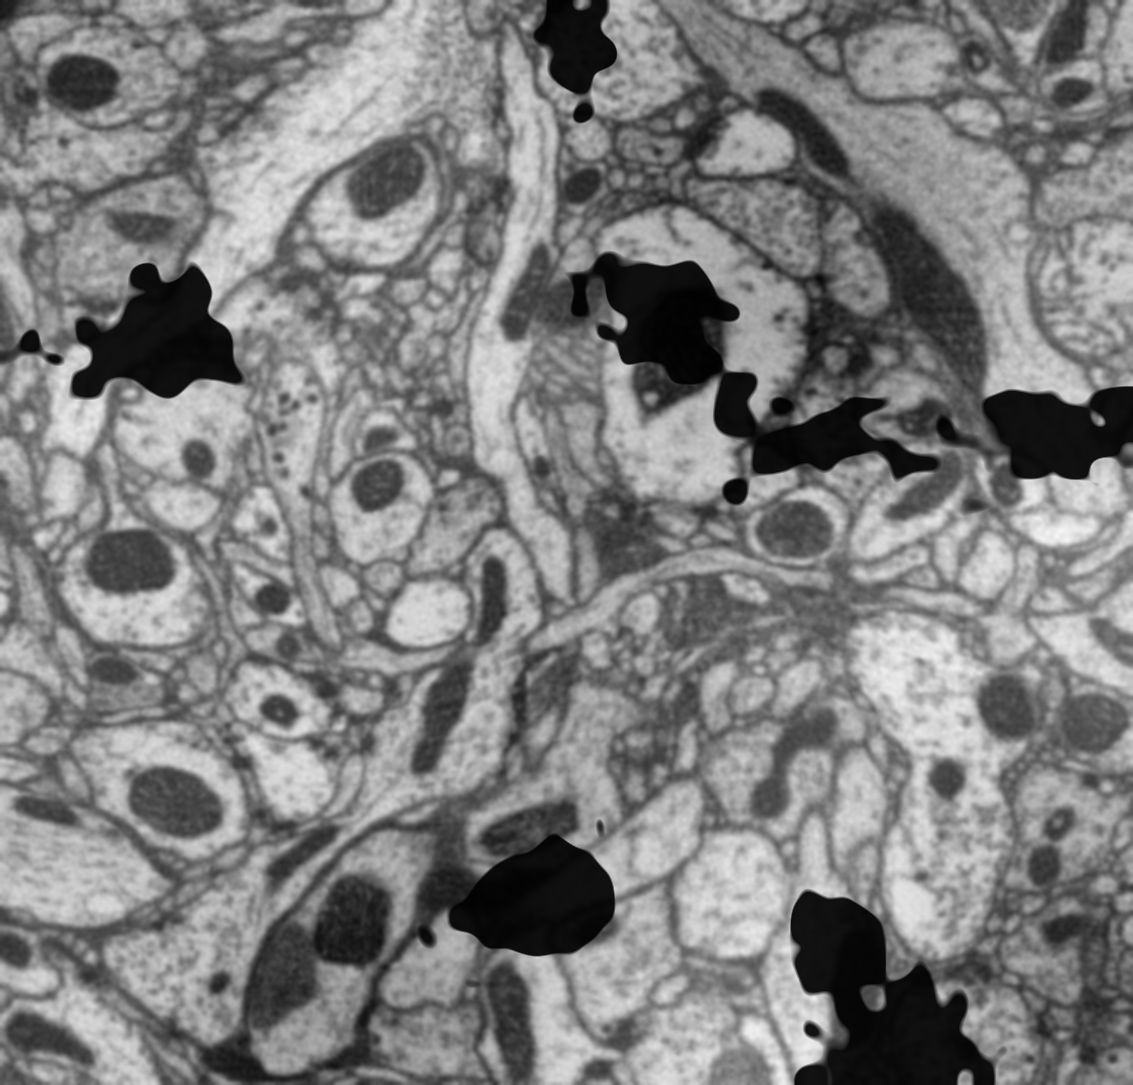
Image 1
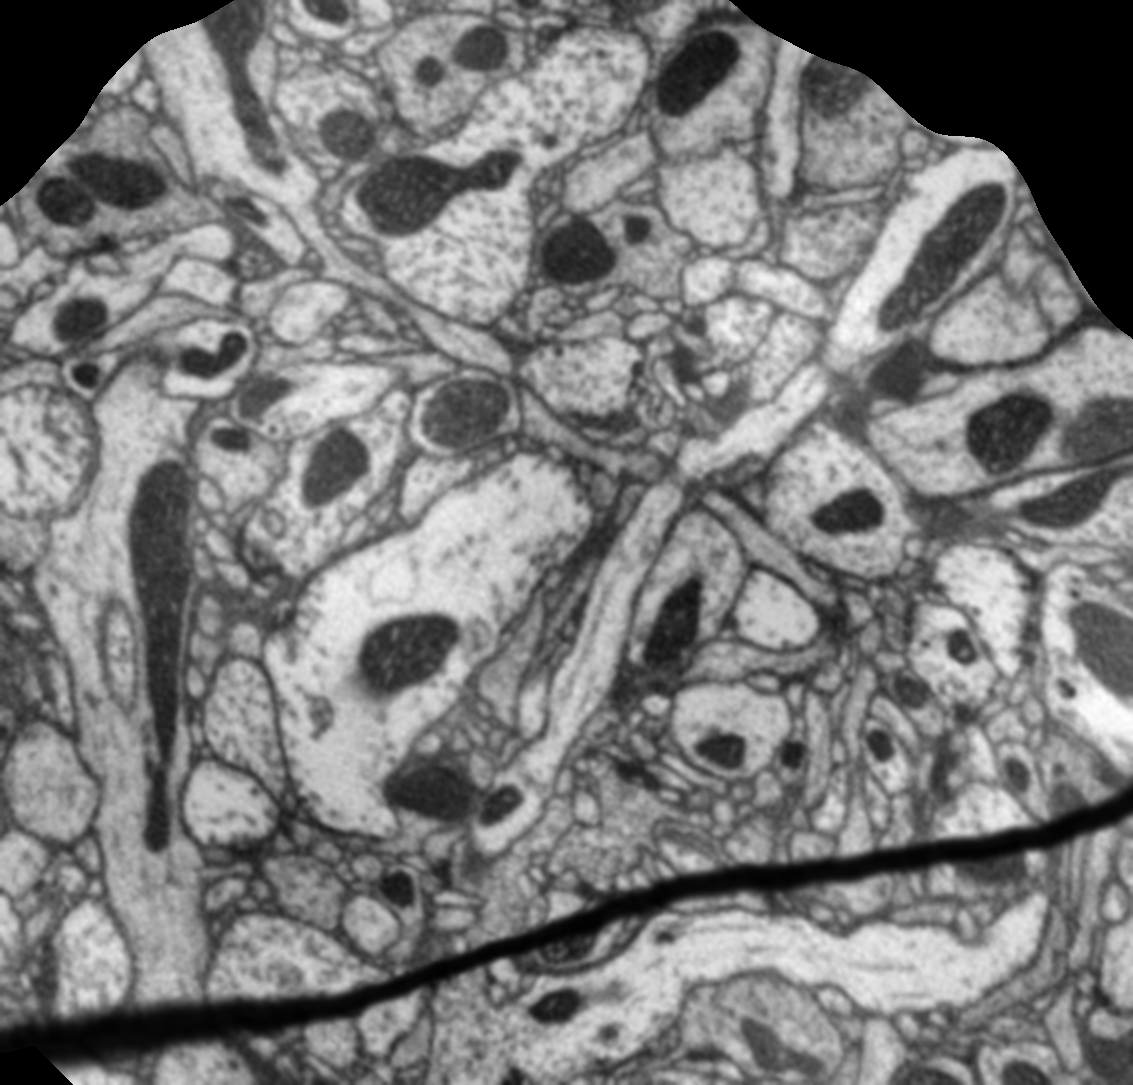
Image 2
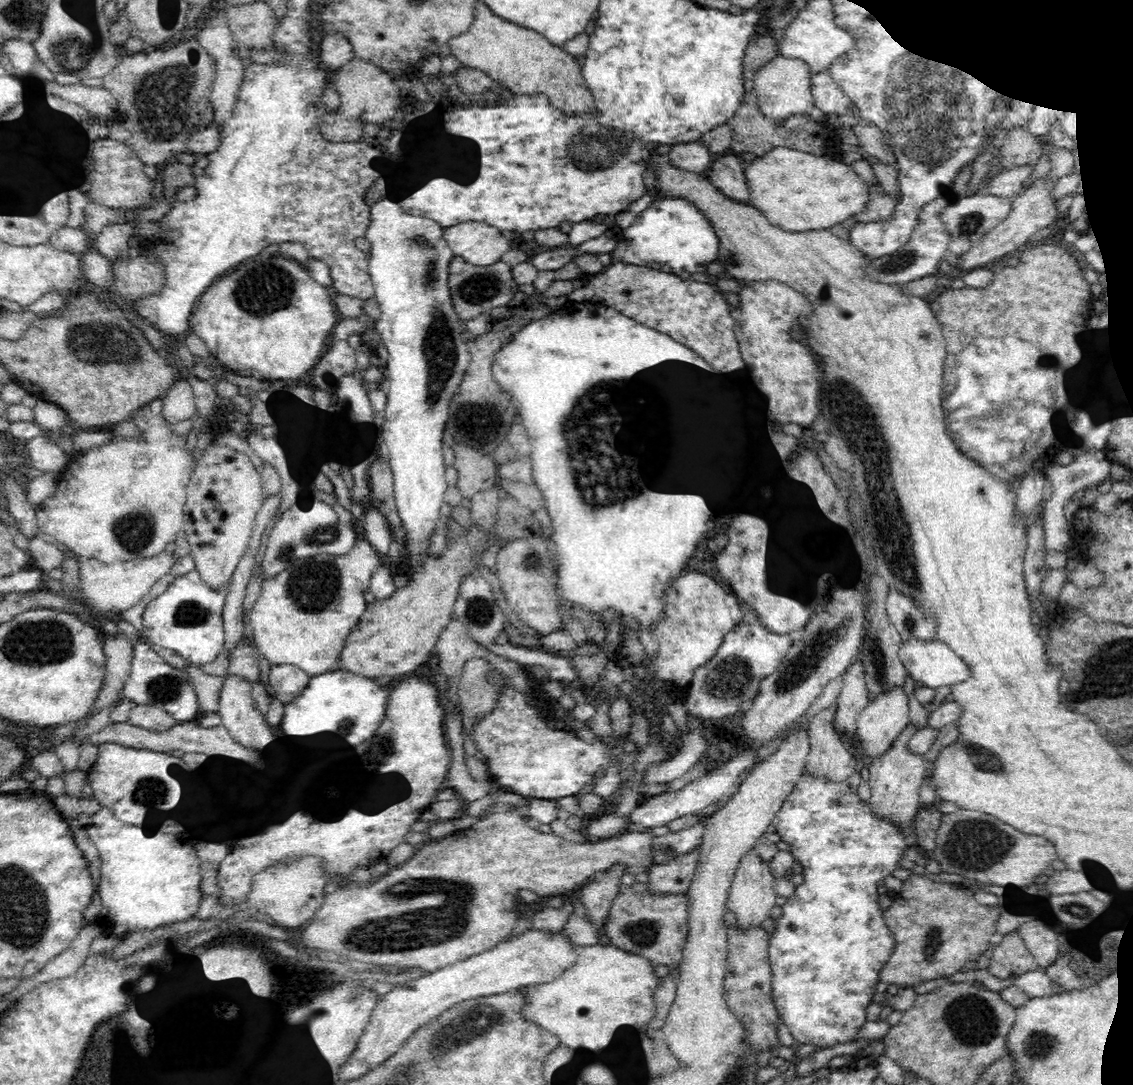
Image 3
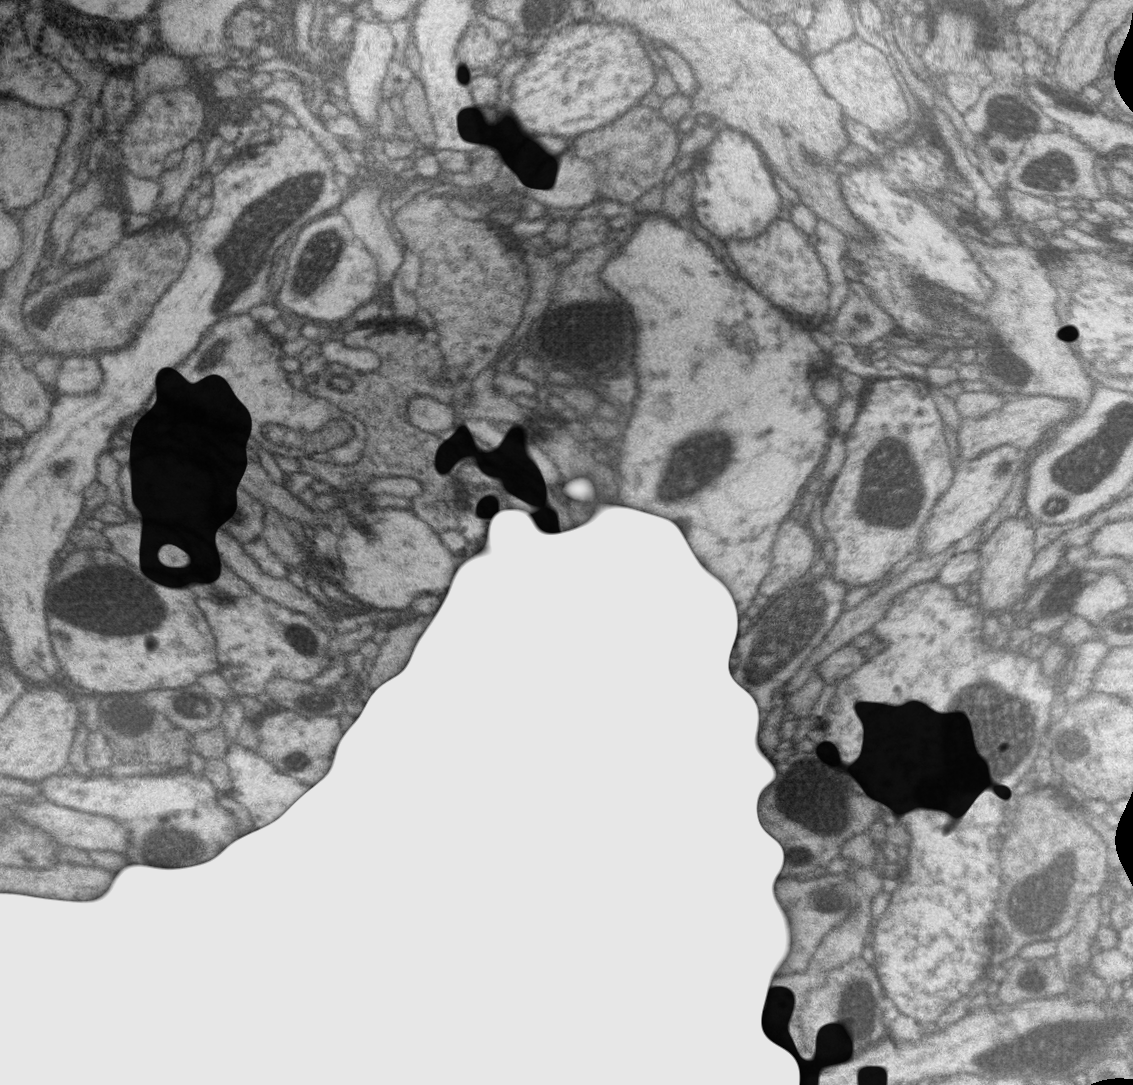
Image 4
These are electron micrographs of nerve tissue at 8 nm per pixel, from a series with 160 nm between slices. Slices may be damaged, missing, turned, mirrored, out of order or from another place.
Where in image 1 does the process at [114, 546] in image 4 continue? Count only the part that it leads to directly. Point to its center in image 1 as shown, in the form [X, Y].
[185, 509]

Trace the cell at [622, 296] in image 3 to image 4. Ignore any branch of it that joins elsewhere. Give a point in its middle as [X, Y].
[789, 271]

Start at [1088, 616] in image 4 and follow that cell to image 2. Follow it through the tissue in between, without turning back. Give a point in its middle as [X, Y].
[86, 304]

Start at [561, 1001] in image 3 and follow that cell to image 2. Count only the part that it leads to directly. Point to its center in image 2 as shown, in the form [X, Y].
[716, 201]

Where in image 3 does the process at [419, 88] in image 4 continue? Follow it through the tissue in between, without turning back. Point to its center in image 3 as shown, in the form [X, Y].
[338, 129]

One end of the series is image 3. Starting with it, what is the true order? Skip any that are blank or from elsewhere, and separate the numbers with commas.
3, 1, 2, 4

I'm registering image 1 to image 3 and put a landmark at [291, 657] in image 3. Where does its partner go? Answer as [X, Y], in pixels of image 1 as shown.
[380, 553]

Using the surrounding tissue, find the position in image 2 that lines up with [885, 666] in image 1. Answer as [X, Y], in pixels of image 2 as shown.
[486, 272]

